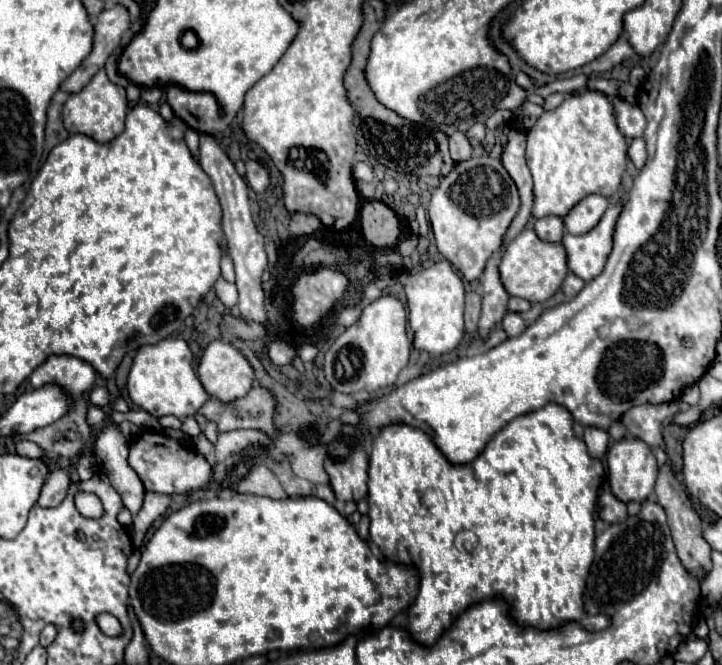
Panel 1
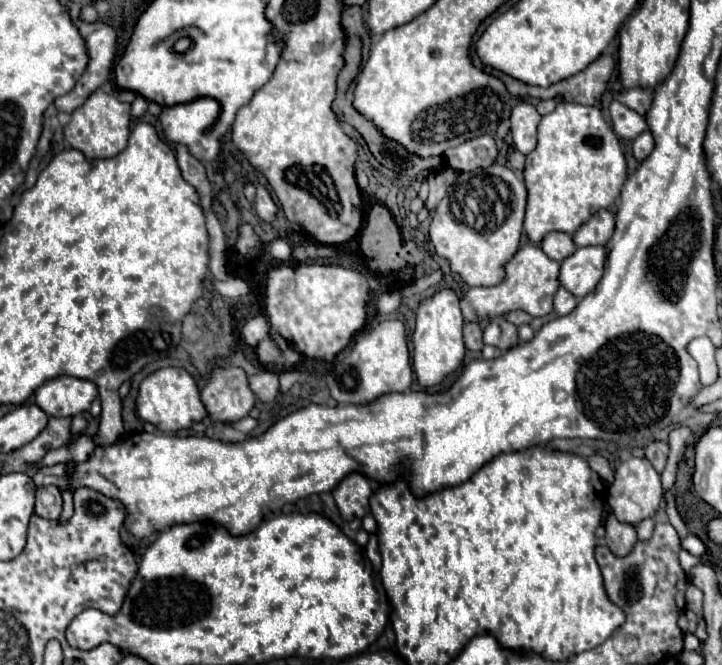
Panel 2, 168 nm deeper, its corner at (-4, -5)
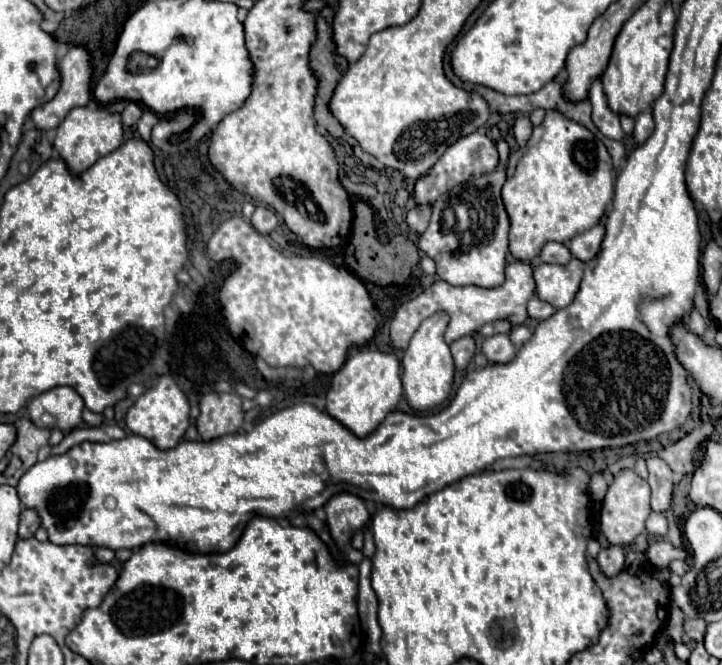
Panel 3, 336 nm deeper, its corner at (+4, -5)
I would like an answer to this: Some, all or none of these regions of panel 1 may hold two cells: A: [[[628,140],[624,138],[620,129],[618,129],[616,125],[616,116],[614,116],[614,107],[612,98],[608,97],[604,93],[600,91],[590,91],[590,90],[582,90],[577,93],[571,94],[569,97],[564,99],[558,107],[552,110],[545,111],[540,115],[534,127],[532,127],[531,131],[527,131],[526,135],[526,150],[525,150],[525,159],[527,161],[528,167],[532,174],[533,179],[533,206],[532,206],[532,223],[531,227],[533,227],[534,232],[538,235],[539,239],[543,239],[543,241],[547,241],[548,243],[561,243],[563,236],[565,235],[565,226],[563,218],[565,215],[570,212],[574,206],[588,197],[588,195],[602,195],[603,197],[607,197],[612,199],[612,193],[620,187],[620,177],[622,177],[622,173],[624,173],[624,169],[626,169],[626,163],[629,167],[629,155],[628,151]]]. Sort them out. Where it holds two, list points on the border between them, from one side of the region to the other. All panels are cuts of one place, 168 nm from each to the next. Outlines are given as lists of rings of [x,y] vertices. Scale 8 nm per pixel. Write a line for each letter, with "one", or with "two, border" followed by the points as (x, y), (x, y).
A: two, border (562, 218), (549, 214), (532, 221)

